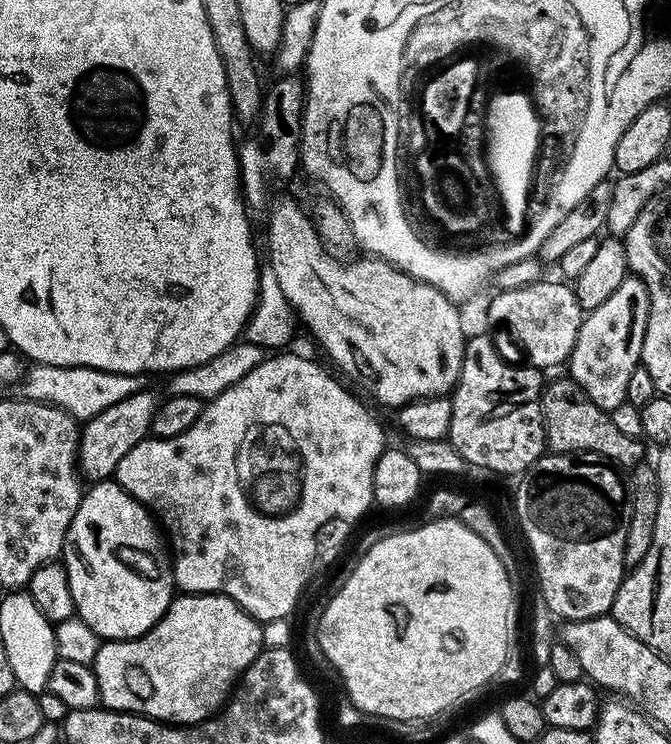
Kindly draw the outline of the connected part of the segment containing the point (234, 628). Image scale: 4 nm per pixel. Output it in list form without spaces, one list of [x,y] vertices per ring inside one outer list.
[[[180,594],[172,601],[162,619],[144,636],[133,640],[109,640],[101,643],[96,661],[90,666],[98,678],[100,704],[114,712],[149,716],[173,726],[200,723],[203,716],[215,716],[229,699],[239,679],[264,648],[261,621],[228,596],[219,594]]]

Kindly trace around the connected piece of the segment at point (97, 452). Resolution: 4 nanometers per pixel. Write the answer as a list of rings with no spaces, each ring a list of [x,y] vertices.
[[[151,390],[135,392],[130,398],[122,398],[110,410],[102,410],[102,414],[83,421],[80,429],[80,455],[78,467],[83,479],[88,482],[106,480],[115,477],[118,462],[138,446],[138,442],[149,439],[152,423],[156,417],[158,399]]]

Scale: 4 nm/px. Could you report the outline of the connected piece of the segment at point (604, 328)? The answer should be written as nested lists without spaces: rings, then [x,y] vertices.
[[[629,274],[593,312],[580,324],[574,350],[566,361],[567,375],[603,412],[611,414],[629,399],[632,375],[641,367],[642,342],[646,338],[646,322],[650,318],[648,291],[638,276]]]

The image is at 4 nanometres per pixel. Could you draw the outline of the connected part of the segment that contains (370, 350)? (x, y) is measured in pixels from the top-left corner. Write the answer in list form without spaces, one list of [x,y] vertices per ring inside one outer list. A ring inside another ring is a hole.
[[[278,200],[267,213],[268,256],[272,259],[269,260],[270,266],[274,274],[278,274],[282,294],[286,294],[292,303],[292,311],[303,323],[304,320],[308,323],[309,330],[316,335],[325,354],[350,379],[369,388],[392,410],[399,410],[411,400],[448,396],[460,381],[466,343],[466,331],[453,297],[433,284],[408,276],[387,260],[353,258],[345,262],[330,255],[316,233],[313,217],[304,213],[303,206],[296,200]]]

